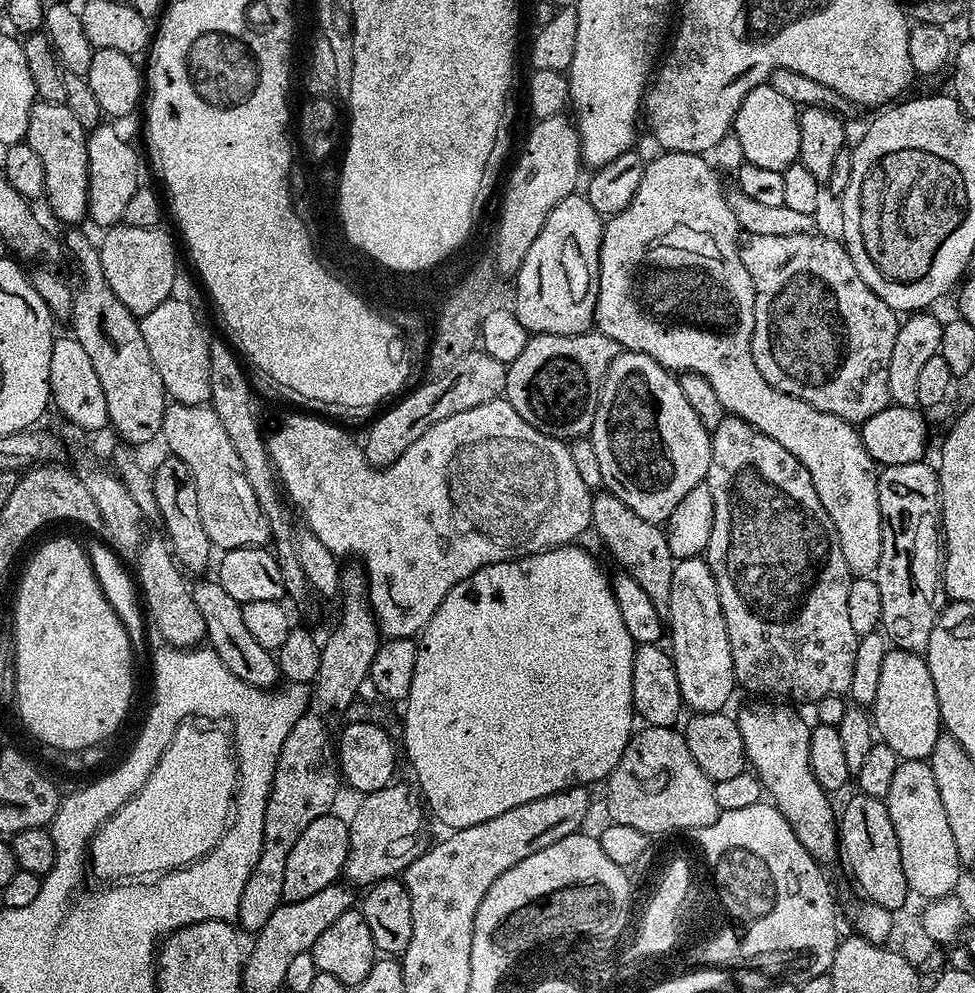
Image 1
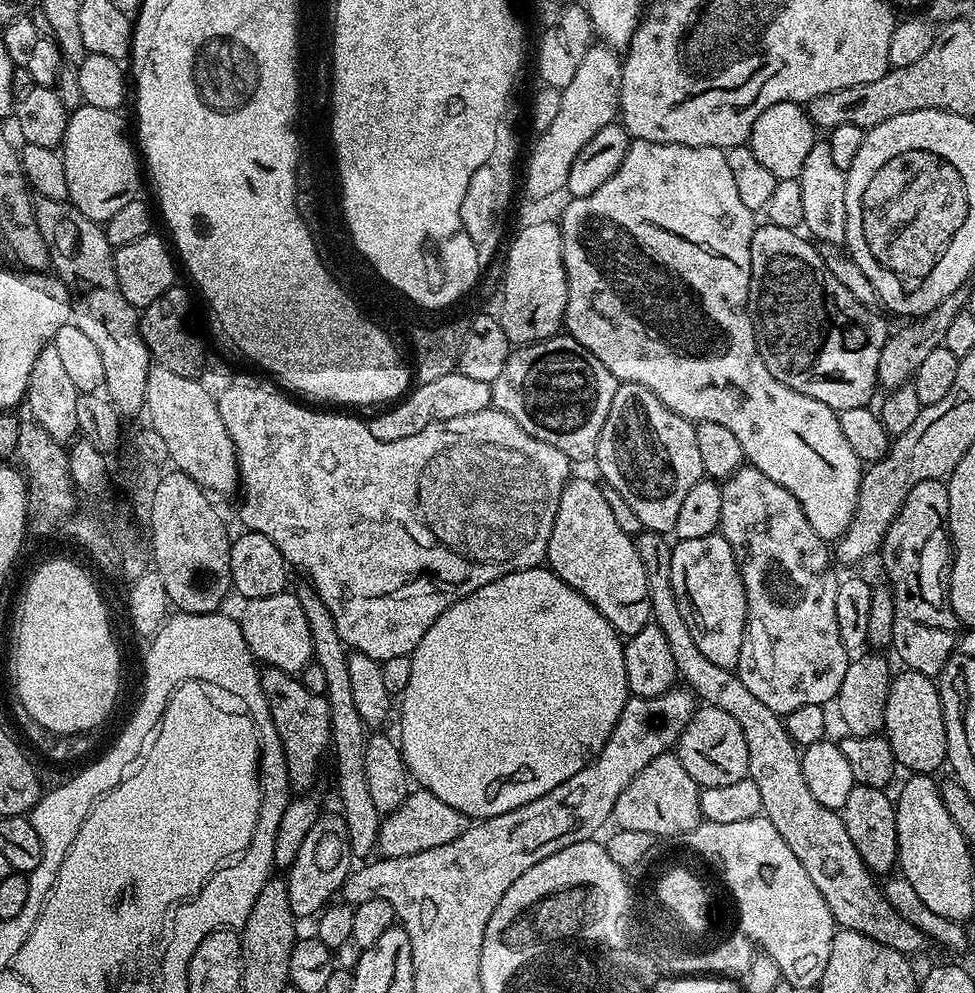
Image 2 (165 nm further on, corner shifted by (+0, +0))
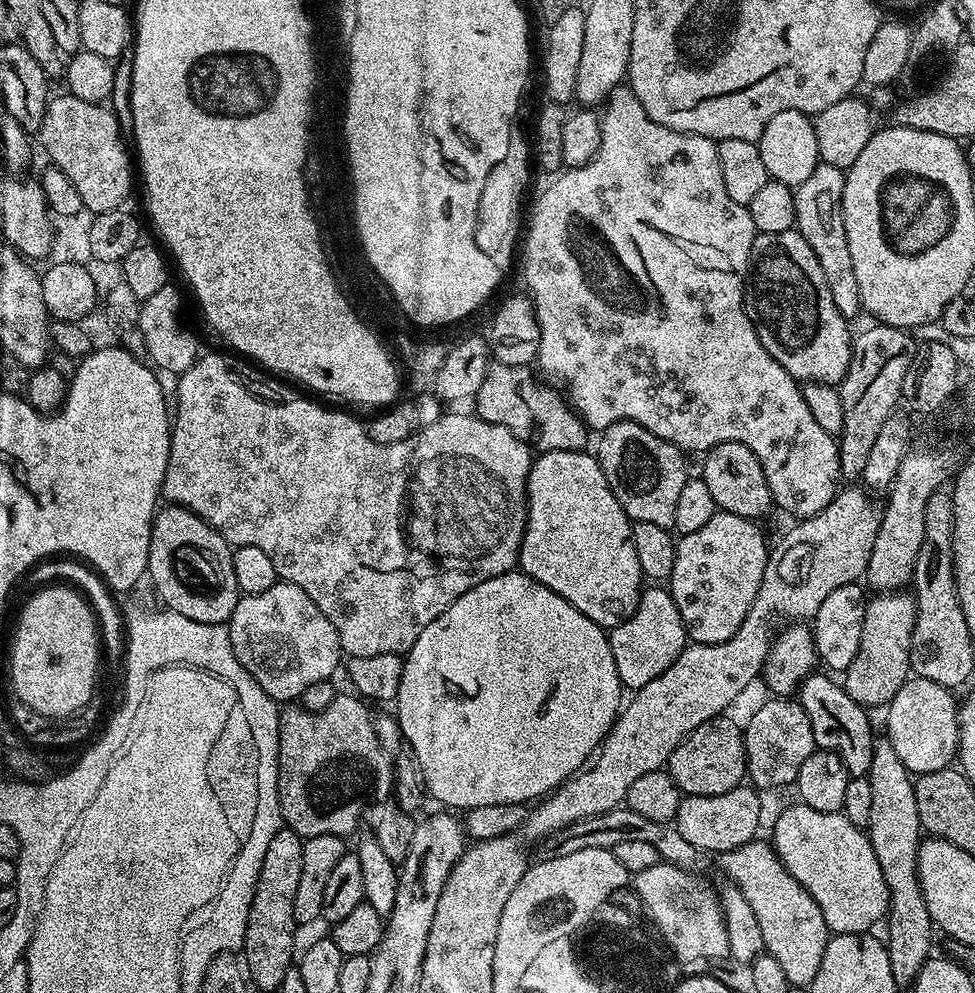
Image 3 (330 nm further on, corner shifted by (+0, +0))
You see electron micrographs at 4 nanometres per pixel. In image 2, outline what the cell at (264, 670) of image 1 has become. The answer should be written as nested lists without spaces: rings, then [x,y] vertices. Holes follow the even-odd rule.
[[[267,666],[261,667],[259,671],[262,694],[266,698],[274,730],[278,730],[282,750],[286,754],[288,780],[297,793],[307,793],[308,787],[315,782],[316,775],[320,772],[320,759],[326,756],[330,748],[332,731],[328,697],[310,694],[310,690],[306,690],[306,686],[302,686],[300,679],[291,672]]]

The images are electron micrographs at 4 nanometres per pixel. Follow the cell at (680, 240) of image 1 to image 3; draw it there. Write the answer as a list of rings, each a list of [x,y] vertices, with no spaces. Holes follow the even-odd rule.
[[[621,86],[608,95],[608,99],[602,108],[600,117],[600,125],[602,126],[602,142],[598,146],[598,154],[594,154],[594,158],[590,162],[586,162],[580,168],[570,168],[561,171],[555,177],[556,180],[536,201],[532,204],[532,221],[527,221],[526,235],[522,240],[522,252],[524,248],[524,280],[528,283],[526,289],[527,295],[532,302],[532,309],[536,311],[536,321],[538,322],[538,330],[540,331],[540,342],[536,349],[536,360],[540,368],[544,372],[549,372],[553,376],[551,379],[557,385],[564,384],[563,391],[566,393],[566,399],[580,416],[581,420],[592,430],[603,430],[609,428],[614,422],[619,420],[633,420],[638,422],[646,430],[650,430],[650,434],[654,434],[658,438],[662,438],[666,442],[676,444],[685,453],[697,452],[703,454],[708,449],[722,442],[742,442],[746,446],[750,446],[750,450],[754,450],[754,454],[758,458],[758,462],[762,462],[762,470],[766,474],[766,482],[770,486],[770,494],[777,509],[781,508],[784,512],[789,512],[792,518],[803,518],[805,516],[813,516],[818,514],[826,507],[838,491],[838,483],[841,479],[840,475],[840,445],[837,437],[826,434],[826,430],[822,430],[822,426],[818,426],[816,419],[811,416],[810,409],[806,407],[806,398],[804,397],[801,385],[788,373],[785,368],[778,366],[778,362],[774,362],[774,358],[770,358],[770,354],[766,350],[766,346],[762,346],[762,342],[758,338],[758,334],[752,325],[752,319],[748,316],[746,307],[746,277],[748,274],[748,259],[752,253],[752,243],[757,236],[757,230],[754,226],[754,218],[750,218],[747,207],[745,205],[734,202],[734,198],[730,198],[730,194],[726,190],[726,182],[722,182],[722,166],[718,166],[718,150],[716,149],[717,141],[699,136],[698,134],[686,134],[678,130],[670,130],[666,126],[662,126],[658,122],[654,122],[654,118],[650,118],[650,114],[646,114],[646,110],[642,110],[642,102],[638,102],[638,98],[634,98],[631,88]]]

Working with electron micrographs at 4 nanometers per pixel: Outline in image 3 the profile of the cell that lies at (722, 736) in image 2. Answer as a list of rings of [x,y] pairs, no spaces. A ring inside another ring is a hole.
[[[721,714],[710,722],[702,722],[670,754],[666,771],[680,787],[684,796],[713,796],[726,794],[726,790],[741,787],[746,780],[744,734],[741,725],[731,720],[731,715]]]

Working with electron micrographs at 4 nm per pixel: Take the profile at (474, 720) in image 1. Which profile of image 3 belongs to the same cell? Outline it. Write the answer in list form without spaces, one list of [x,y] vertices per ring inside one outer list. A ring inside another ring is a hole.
[[[519,570],[502,574],[498,578],[490,578],[474,590],[466,590],[466,594],[458,597],[454,603],[422,634],[418,634],[418,642],[404,656],[402,682],[398,686],[398,694],[394,701],[394,717],[400,726],[400,734],[417,756],[418,764],[424,775],[424,787],[427,795],[437,800],[437,805],[448,810],[467,810],[478,806],[498,806],[499,804],[522,804],[539,801],[553,793],[564,781],[576,775],[589,763],[590,757],[604,743],[612,723],[622,707],[620,692],[622,685],[618,678],[618,670],[614,666],[614,654],[610,650],[609,633],[599,628],[586,614],[582,614],[566,598],[554,594],[546,586],[534,582]]]

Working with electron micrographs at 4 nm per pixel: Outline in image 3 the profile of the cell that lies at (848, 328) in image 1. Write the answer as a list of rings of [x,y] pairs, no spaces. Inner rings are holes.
[[[762,232],[754,238],[748,259],[746,307],[754,330],[762,346],[766,346],[770,358],[774,358],[774,362],[785,368],[797,382],[836,386],[848,373],[854,332],[848,329],[851,328],[849,320],[840,313],[838,306],[834,306],[834,298],[830,298],[830,286],[826,286],[826,277],[822,275],[822,266],[818,266],[818,258],[814,250],[810,250],[810,242],[806,242],[800,232]]]

